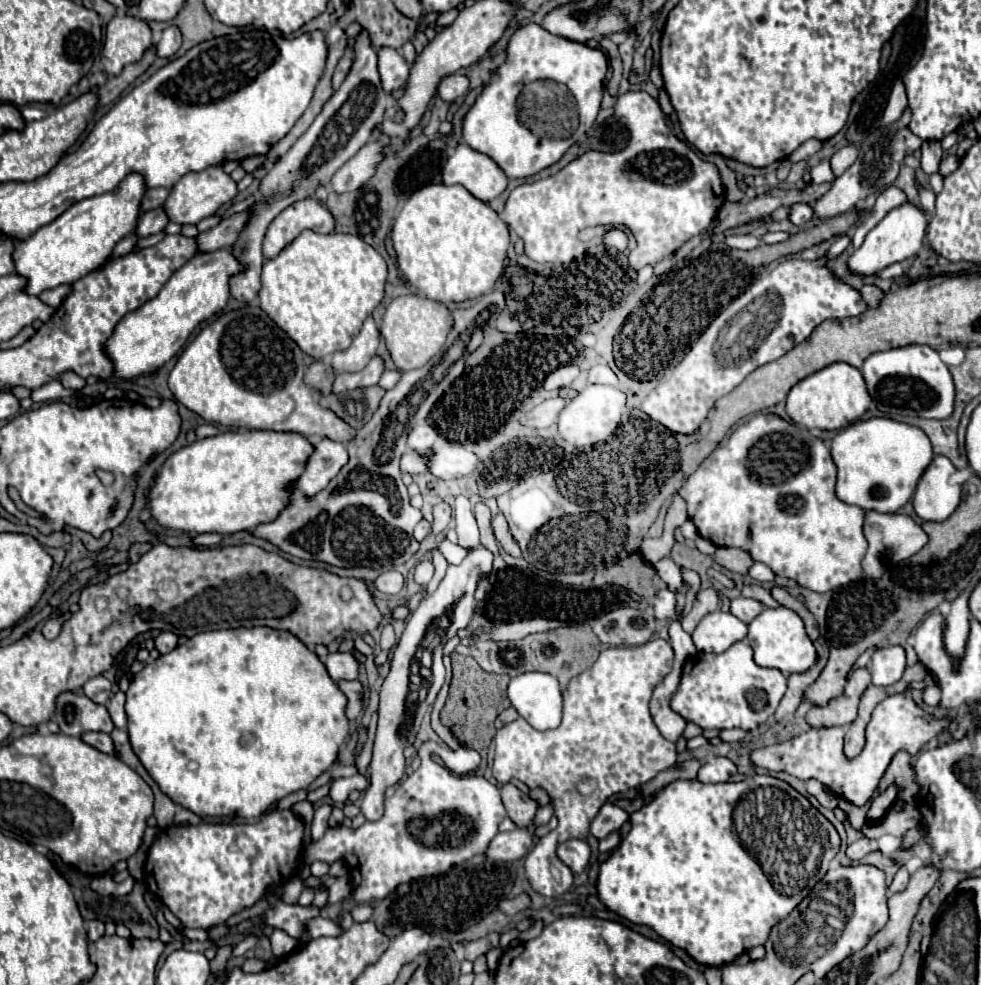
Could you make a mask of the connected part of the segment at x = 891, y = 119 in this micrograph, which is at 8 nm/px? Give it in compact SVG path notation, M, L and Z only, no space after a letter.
M896 80L888 97L886 110L884 110L884 124L894 124L902 116L906 104L908 104L906 88L904 88L902 80Z

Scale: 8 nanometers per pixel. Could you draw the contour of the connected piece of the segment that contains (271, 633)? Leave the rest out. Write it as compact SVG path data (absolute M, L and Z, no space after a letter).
M264 626L254 628L230 628L230 630L212 630L212 632L200 632L192 636L186 644L176 646L172 652L162 654L158 660L150 662L146 668L142 668L130 682L130 688L126 690L126 714L128 714L128 734L130 744L148 770L148 774L154 778L154 782L160 786L160 790L182 808L198 814L198 816L236 816L236 818L258 818L270 804L278 802L280 798L306 788L310 782L314 782L322 772L326 772L338 758L340 744L348 736L348 718L344 714L344 694L336 690L336 682L328 678L328 672L324 670L318 656L308 650L294 634L286 630L274 630Z

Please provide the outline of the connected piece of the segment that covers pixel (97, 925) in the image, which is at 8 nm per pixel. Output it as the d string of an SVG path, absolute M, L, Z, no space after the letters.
M88 920L86 922L86 932L90 940L98 940L100 936L104 936L104 922L100 920Z

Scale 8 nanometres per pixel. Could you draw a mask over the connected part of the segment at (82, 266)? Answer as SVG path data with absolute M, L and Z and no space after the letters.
M132 174L132 178L124 178L112 194L100 194L100 198L84 198L84 202L76 202L76 206L70 206L60 218L18 242L12 260L16 274L26 280L24 292L38 296L60 284L72 284L102 266L114 246L134 230L140 216L136 214L136 206L140 206L144 192L144 178Z

